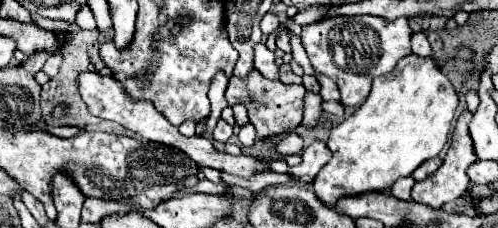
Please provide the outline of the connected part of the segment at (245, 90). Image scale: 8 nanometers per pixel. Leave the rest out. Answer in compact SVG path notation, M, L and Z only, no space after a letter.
M251 71L251 75L247 79L237 79L237 77L229 79L225 97L227 97L229 105L233 105L235 101L243 101L247 105L249 119L257 129L257 137L265 139L271 135L279 135L283 131L289 133L301 123L305 87L303 85L285 85L281 81L269 81L259 71Z

